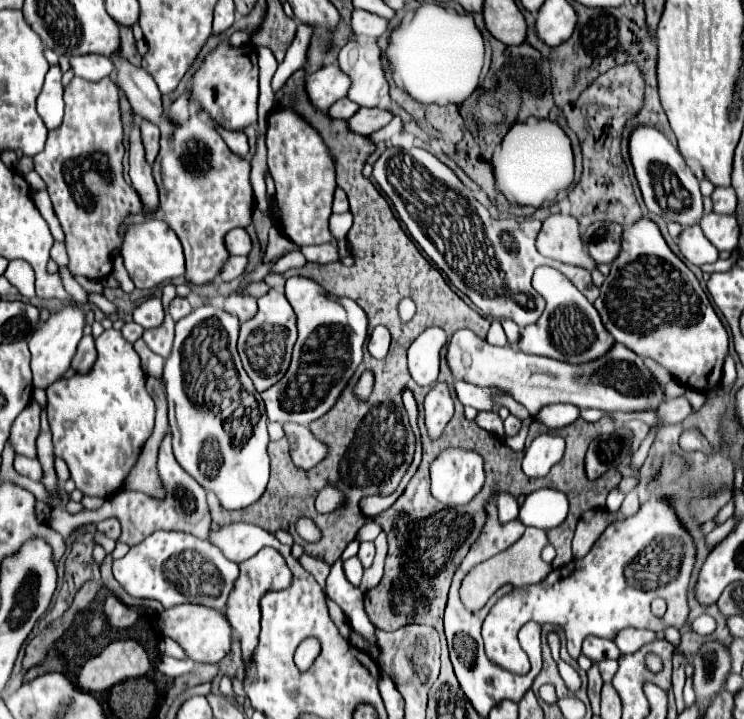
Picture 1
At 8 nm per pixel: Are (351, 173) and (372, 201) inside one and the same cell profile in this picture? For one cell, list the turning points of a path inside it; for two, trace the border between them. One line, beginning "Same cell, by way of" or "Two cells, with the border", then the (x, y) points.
Same cell, by way of (353, 183), (368, 200)

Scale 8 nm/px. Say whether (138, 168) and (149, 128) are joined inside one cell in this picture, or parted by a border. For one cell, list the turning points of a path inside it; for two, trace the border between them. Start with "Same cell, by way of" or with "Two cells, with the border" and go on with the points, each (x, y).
Two cells, with the border (139, 120), (140, 133), (142, 134), (142, 141), (146, 150), (146, 159), (147, 162), (151, 165)

